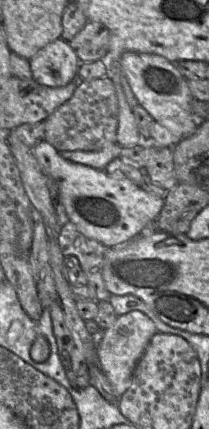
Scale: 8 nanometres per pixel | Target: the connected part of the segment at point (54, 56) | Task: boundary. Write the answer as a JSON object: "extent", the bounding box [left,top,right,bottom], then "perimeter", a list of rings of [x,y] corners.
{"extent":[29,38,81,87],"perimeter":[[[61,38],[47,44],[29,62],[33,79],[48,87],[63,87],[75,80],[81,63],[69,42]]]}

